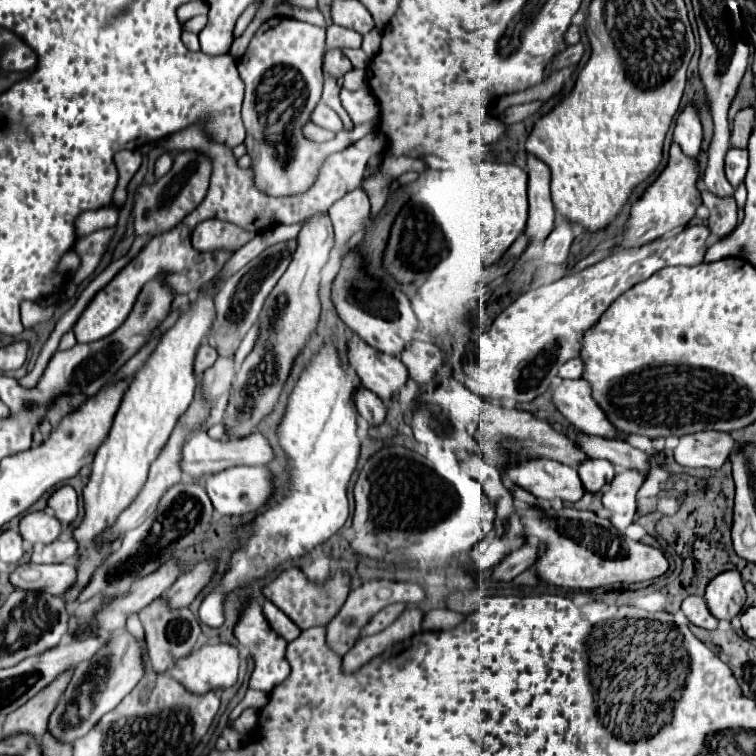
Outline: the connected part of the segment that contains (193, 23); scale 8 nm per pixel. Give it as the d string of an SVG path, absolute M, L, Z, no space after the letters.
M199 15L195 16L193 18L190 18L190 20L186 20L184 24L182 24L182 30L186 30L186 32L194 32L194 34L198 34L204 26L206 26L208 22L207 15Z

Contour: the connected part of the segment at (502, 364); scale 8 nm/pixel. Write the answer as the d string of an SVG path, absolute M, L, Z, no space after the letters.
M688 226L676 236L658 238L658 240L652 240L652 242L638 246L638 248L620 248L594 266L588 266L588 268L574 272L574 274L568 274L552 284L534 288L534 290L528 290L526 294L522 294L494 320L492 328L480 336L478 358L480 358L480 364L484 368L484 378L480 378L482 396L486 396L494 402L502 402L502 404L518 404L518 402L530 402L536 396L544 394L548 390L552 378L556 378L560 362L564 364L570 358L580 354L584 332L600 320L600 316L606 312L606 308L620 294L624 294L636 282L650 278L654 272L658 272L666 266L696 266L696 264L700 264L704 260L706 250L708 250L708 246L706 246L708 234L710 232L706 226Z

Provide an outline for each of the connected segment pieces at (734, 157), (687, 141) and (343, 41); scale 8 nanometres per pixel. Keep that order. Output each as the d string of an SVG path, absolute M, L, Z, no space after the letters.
M738 148L728 150L724 158L724 172L726 172L728 182L734 188L744 180L746 168L748 168L748 150L738 150Z
M688 102L680 112L674 128L674 142L680 144L686 156L698 156L700 142L702 142L702 122L700 110L694 102Z
M332 24L326 28L326 44L328 44L328 50L330 48L360 48L362 36L358 32Z

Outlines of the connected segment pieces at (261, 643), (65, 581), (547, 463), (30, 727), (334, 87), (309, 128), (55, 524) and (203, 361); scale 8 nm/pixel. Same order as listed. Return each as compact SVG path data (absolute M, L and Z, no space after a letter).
M250 598L246 602L246 606L242 608L240 612L240 618L234 626L234 636L240 644L248 646L250 650L250 656L254 660L254 672L250 676L250 688L254 690L262 690L262 692L270 692L274 686L278 686L284 678L288 678L290 674L290 666L284 658L284 652L286 652L286 640L280 638L274 630L270 630L264 614L262 614L262 608L260 604L256 602L256 598Z
M70 562L62 564L20 564L10 574L10 584L20 590L34 590L60 596L74 584L76 570Z
M526 460L518 466L508 466L504 476L542 500L562 498L566 502L578 502L584 496L584 486L578 478L578 472L554 460Z
M64 670L50 682L46 688L42 688L34 698L30 698L26 704L22 704L18 710L14 710L6 722L2 736L12 736L18 732L34 734L36 738L42 738L48 730L48 718L52 710L56 708L58 700L62 698L68 682L72 678L72 670Z
M324 73L322 101L330 108L334 109L334 111L340 116L344 123L344 129L351 130L354 124L340 103L339 91L340 87L337 84L337 80Z
M310 122L310 124L306 124L304 134L306 134L306 138L310 138L310 140L314 140L314 142L328 142L328 140L332 140L332 138L334 138L334 132L324 130L324 128L320 128L320 126L312 124L312 122Z
M28 512L20 518L20 534L32 544L50 544L58 538L62 524L46 512Z
M202 344L198 350L196 350L196 358L194 358L194 374L202 374L206 368L210 368L218 358L218 352L210 346L210 344Z

